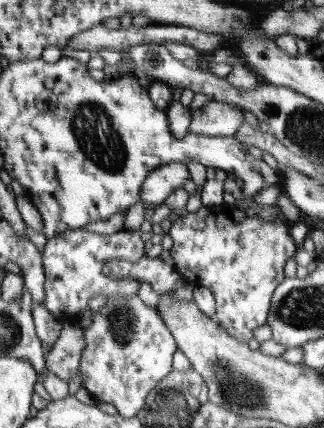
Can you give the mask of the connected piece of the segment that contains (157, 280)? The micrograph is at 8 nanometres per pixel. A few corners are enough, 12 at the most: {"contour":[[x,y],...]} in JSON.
{"contour":[[145,257],[126,266],[126,279],[142,279],[158,295],[172,291],[180,279],[159,257]]}

